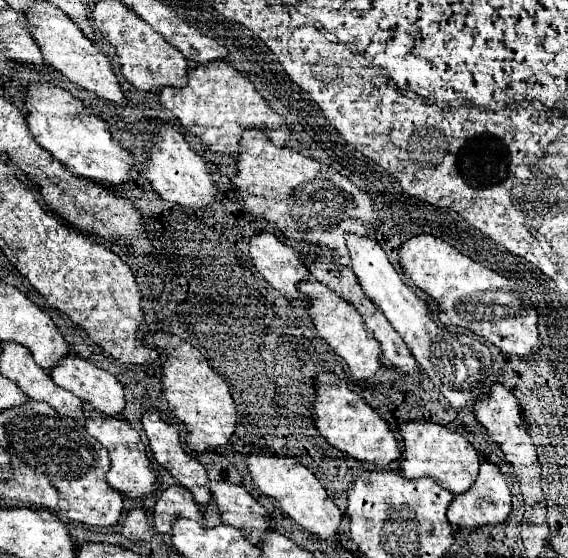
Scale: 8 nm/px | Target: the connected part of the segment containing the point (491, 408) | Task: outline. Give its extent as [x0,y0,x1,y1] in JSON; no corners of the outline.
[473,386,539,468]

